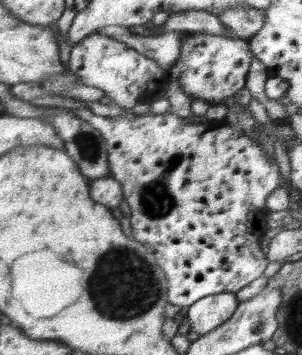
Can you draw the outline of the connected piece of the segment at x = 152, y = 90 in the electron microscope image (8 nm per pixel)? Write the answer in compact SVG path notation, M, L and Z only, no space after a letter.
M97 31L89 33L83 41L73 45L69 54L68 70L77 74L85 86L101 88L105 101L123 110L130 110L139 103L147 103L149 98L157 96L171 82L169 70L161 69L155 59L142 55L123 41L97 34Z

